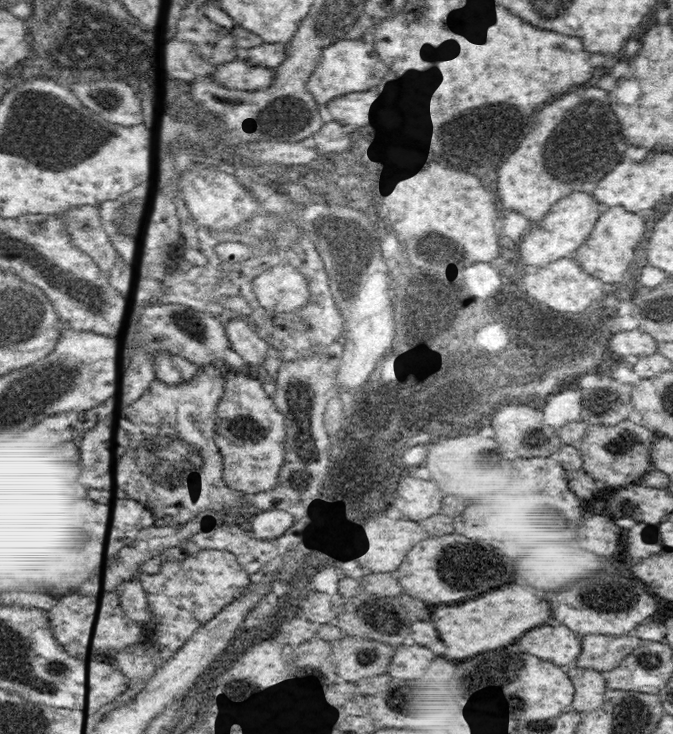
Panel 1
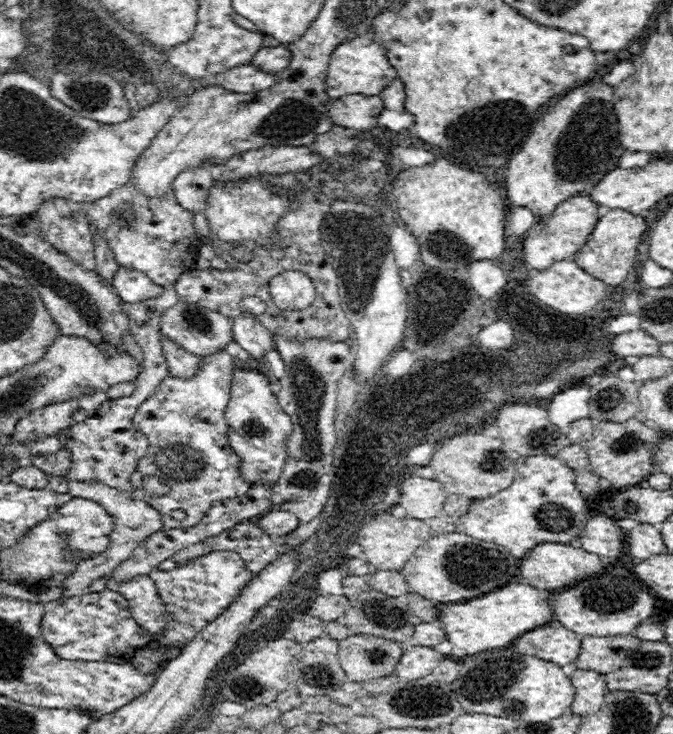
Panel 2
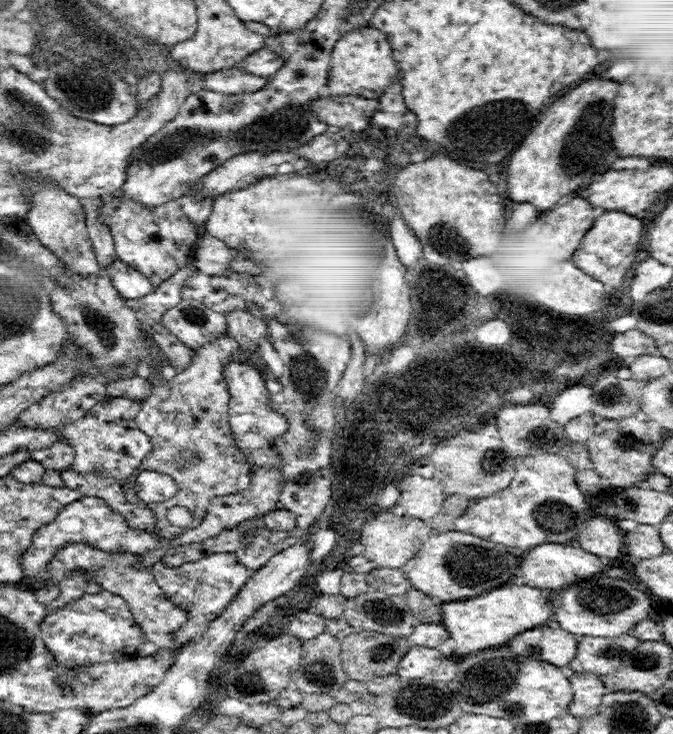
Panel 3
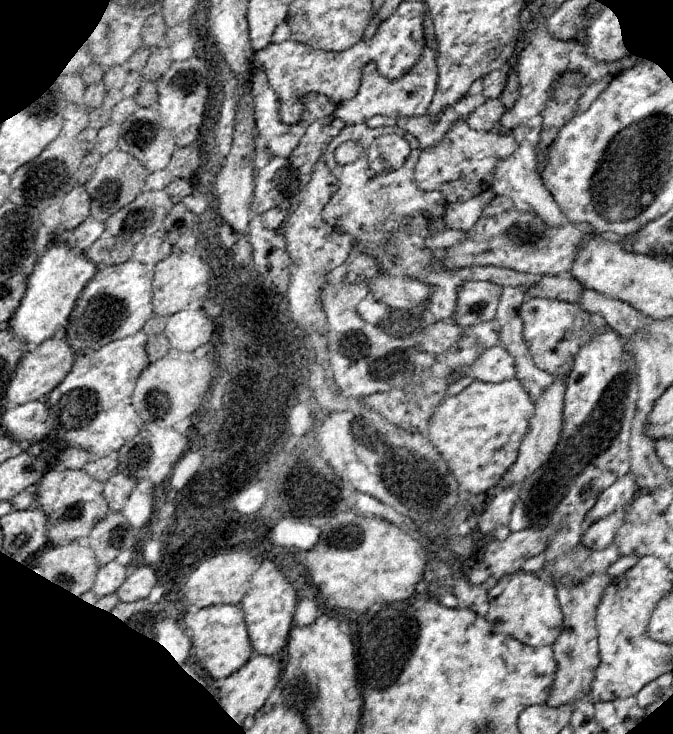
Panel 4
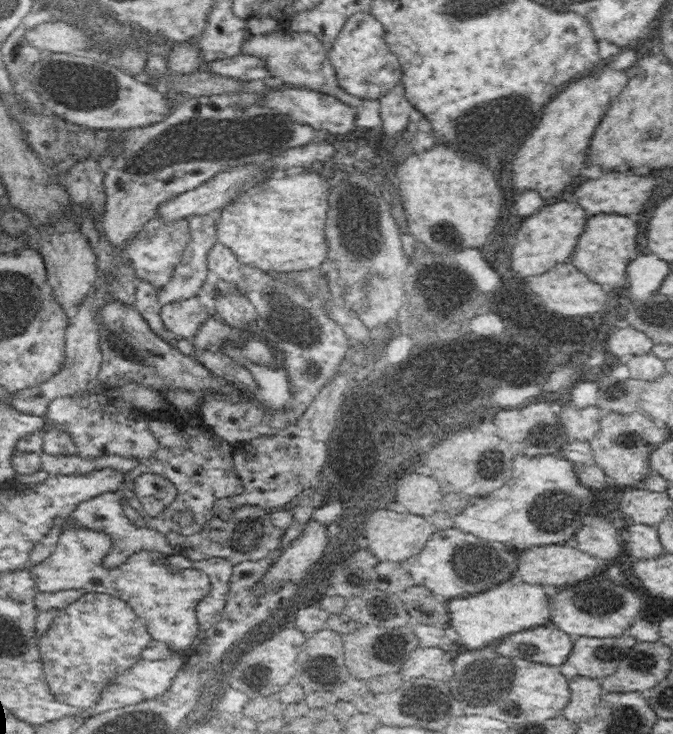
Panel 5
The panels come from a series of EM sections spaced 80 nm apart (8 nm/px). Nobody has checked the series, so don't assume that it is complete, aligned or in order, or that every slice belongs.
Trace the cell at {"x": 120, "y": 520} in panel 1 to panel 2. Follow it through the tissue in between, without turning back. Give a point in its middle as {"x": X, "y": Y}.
{"x": 133, "y": 521}

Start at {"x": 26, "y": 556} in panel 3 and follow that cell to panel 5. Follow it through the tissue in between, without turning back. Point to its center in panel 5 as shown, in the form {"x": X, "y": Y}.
{"x": 105, "y": 514}

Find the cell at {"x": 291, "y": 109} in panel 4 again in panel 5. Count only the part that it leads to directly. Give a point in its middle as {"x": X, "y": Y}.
{"x": 165, "y": 599}

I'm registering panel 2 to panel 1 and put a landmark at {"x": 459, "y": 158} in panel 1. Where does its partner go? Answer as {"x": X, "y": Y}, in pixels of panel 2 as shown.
{"x": 466, "y": 159}

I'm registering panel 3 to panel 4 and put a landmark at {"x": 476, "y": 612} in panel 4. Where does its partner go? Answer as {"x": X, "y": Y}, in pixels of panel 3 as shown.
{"x": 401, "y": 93}

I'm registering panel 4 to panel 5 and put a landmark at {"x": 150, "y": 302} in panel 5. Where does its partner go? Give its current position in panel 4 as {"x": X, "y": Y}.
{"x": 517, "y": 288}

